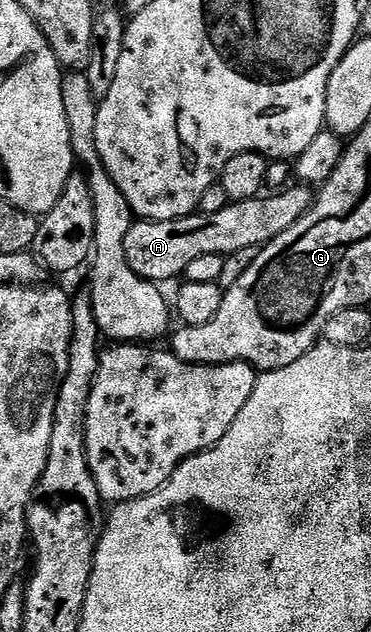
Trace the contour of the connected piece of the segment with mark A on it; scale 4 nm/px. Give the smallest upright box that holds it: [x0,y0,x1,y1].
[125,184,315,284]

